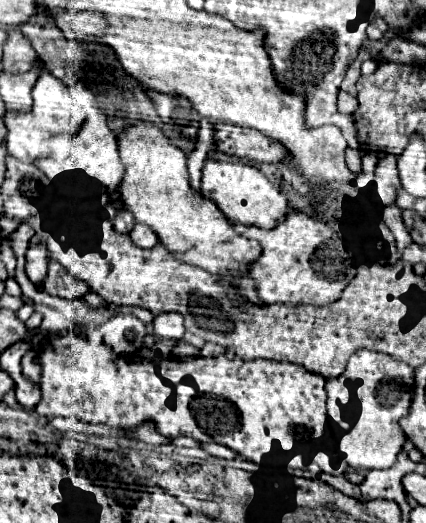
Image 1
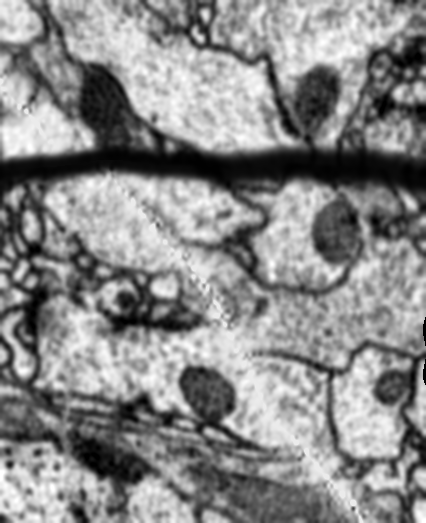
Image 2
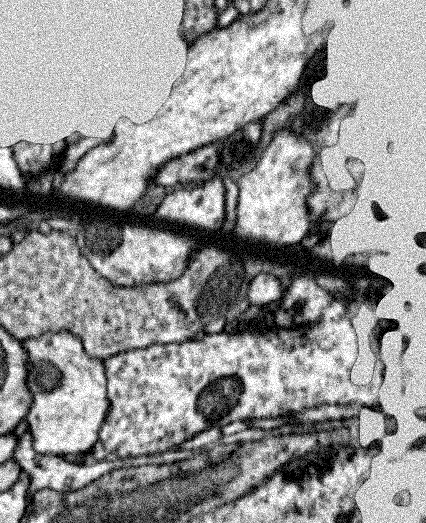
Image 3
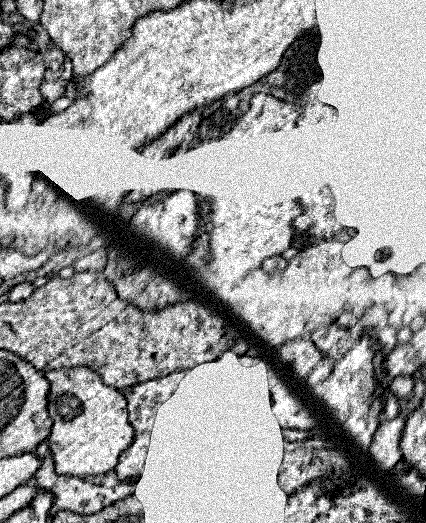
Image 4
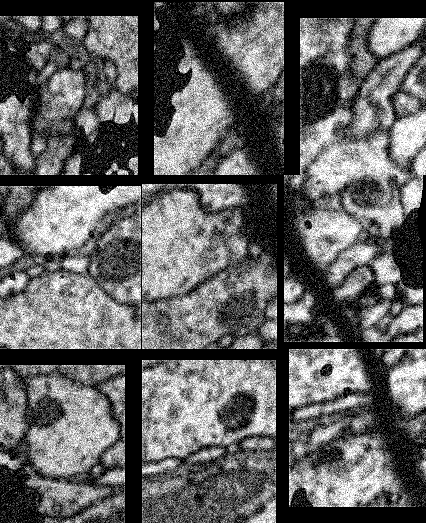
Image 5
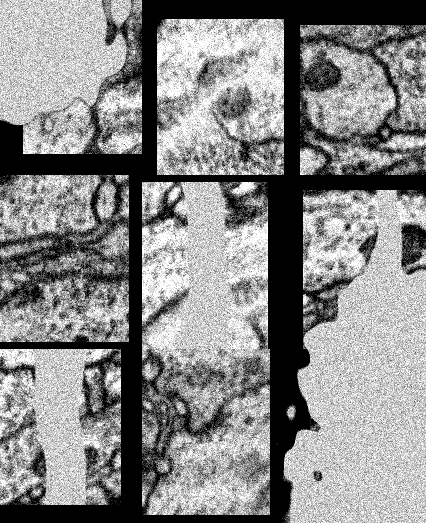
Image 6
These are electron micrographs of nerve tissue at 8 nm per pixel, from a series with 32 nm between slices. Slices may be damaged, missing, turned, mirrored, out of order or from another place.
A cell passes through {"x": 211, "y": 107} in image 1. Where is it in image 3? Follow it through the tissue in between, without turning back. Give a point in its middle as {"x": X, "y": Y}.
{"x": 227, "y": 79}

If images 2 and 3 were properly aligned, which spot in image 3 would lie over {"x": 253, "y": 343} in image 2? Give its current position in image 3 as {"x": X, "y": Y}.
{"x": 176, "y": 335}

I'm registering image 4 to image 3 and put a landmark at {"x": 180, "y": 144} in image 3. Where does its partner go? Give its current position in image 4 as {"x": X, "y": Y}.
{"x": 155, "y": 118}

